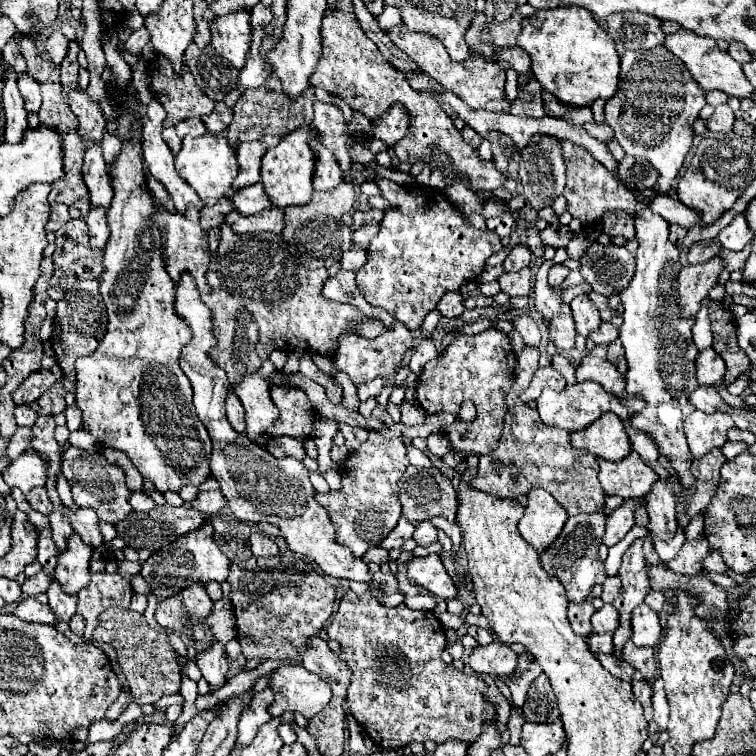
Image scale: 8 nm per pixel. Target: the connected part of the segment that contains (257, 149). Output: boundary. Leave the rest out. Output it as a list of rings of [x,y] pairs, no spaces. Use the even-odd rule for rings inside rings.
[[[244,142],[236,148],[236,160],[238,160],[240,172],[232,184],[234,192],[238,192],[240,188],[246,188],[248,184],[260,182],[260,160],[264,152],[266,148],[260,142]]]

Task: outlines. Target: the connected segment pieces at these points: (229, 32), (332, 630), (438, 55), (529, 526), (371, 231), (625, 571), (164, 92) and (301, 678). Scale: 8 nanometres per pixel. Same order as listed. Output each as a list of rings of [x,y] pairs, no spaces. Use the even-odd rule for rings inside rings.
[[[250,10],[228,12],[228,16],[216,16],[216,20],[212,20],[214,50],[220,56],[226,56],[238,70],[244,66],[250,40],[252,40]]]
[[[348,590],[340,600],[336,616],[330,620],[326,634],[328,638],[340,642],[340,656],[352,670],[352,682],[346,696],[348,712],[384,750],[398,750],[410,742],[426,742],[426,738],[434,740],[436,744],[446,742],[448,738],[474,742],[482,732],[482,722],[492,720],[496,714],[494,704],[482,696],[486,682],[458,672],[454,666],[442,660],[442,650],[446,650],[448,642],[444,626],[432,612],[412,610],[406,604],[386,608],[378,602],[372,590],[364,592],[362,596],[356,596],[352,590]]]
[[[394,26],[388,36],[392,38],[392,42],[404,50],[422,72],[426,72],[428,76],[432,76],[434,80],[438,80],[446,90],[454,92],[456,96],[460,96],[464,102],[468,102],[472,108],[484,108],[488,102],[492,100],[506,100],[506,72],[496,64],[496,62],[488,62],[482,56],[470,56],[470,60],[464,62],[454,62],[446,48],[430,34],[420,34],[420,32],[412,32],[406,26]]]
[[[536,486],[528,494],[528,506],[518,522],[518,530],[522,538],[540,554],[550,548],[556,536],[560,536],[566,520],[568,514],[564,508],[544,488]]]
[[[364,224],[364,226],[360,226],[358,230],[352,232],[352,242],[354,242],[354,244],[360,244],[360,248],[366,250],[370,238],[372,238],[376,232],[378,232],[378,224]]]
[[[638,538],[632,542],[632,546],[624,552],[622,566],[618,572],[622,578],[622,590],[620,590],[620,596],[614,600],[614,608],[620,614],[620,628],[614,632],[614,656],[616,658],[622,658],[620,648],[632,636],[632,624],[630,624],[632,610],[640,606],[646,594],[650,592],[643,544],[644,538]]]
[[[158,54],[148,62],[148,74],[154,96],[160,100],[168,114],[164,120],[164,128],[174,126],[192,116],[210,114],[214,110],[216,102],[200,90],[186,66],[184,74],[176,76],[172,64],[168,64],[168,58]]]
[[[280,666],[272,672],[268,686],[276,696],[268,708],[274,718],[282,712],[302,712],[306,718],[312,718],[332,696],[330,686],[304,666]]]

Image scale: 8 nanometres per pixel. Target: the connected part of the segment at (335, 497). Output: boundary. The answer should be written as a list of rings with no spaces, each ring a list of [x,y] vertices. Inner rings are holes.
[[[370,430],[368,440],[340,464],[342,488],[326,494],[316,494],[316,502],[326,508],[336,528],[336,542],[350,548],[356,558],[362,558],[370,548],[380,546],[380,540],[392,532],[402,516],[398,500],[398,480],[408,468],[406,436],[386,438],[380,430]]]

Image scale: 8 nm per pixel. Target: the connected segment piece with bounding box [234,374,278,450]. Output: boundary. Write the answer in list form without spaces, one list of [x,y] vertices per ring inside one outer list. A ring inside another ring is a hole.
[[[260,374],[244,376],[242,384],[234,388],[242,406],[246,408],[246,432],[244,436],[258,444],[260,448],[268,448],[268,442],[276,436],[268,436],[266,430],[276,422],[278,408],[270,400],[270,382]]]

